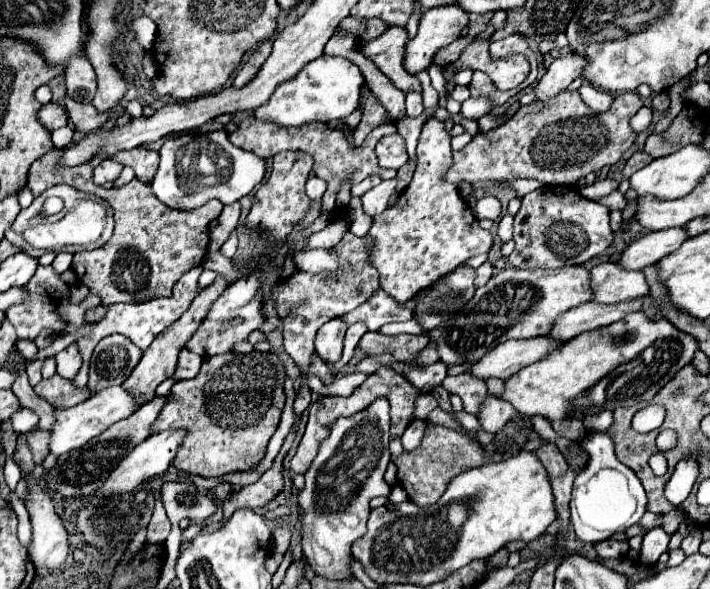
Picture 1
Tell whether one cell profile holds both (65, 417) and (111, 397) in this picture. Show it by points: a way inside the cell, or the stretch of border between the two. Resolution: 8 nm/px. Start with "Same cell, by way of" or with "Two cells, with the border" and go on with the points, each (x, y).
Same cell, by way of (91, 414)

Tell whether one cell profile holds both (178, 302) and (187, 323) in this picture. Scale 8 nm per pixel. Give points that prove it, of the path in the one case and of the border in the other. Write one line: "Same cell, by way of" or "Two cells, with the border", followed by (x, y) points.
Two cells, with the border (153, 342), (160, 332), (166, 330), (170, 324), (176, 322), (188, 310), (189, 305), (196, 299), (196, 296), (199, 296), (202, 290), (205, 289)

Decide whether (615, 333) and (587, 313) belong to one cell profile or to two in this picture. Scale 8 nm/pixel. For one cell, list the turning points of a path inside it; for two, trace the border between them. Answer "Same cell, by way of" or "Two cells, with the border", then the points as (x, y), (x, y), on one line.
Two cells, with the border (574, 338), (578, 334), (582, 334), (582, 332), (597, 330), (602, 328), (602, 326), (610, 326), (611, 323), (634, 313)

